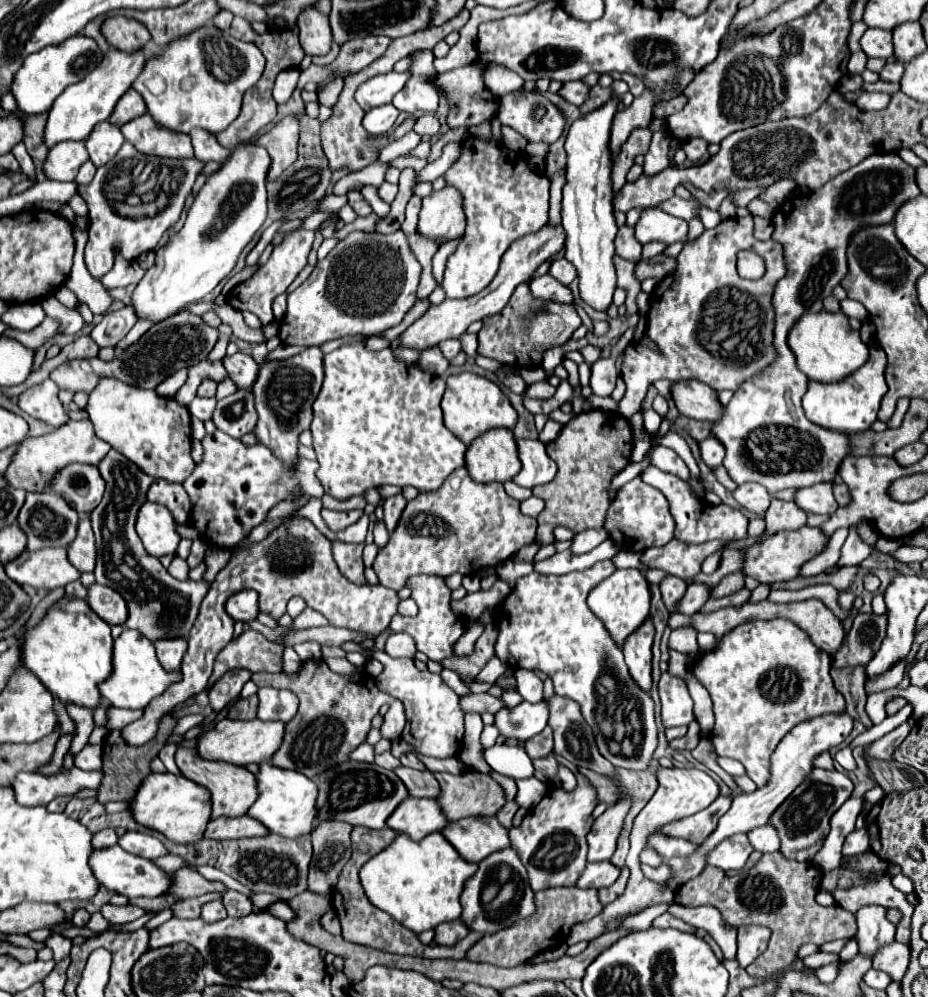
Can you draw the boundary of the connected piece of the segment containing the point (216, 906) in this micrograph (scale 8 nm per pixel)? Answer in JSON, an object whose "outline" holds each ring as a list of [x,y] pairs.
{"outline":[[[210,901],[202,907],[202,919],[208,921],[208,923],[214,923],[214,921],[220,921],[226,917],[226,909],[222,905],[222,901]]]}

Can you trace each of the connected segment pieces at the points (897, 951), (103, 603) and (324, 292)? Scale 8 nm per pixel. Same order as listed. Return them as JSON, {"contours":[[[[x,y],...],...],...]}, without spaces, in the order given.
{"contours":[[[[888,943],[886,947],[880,947],[874,955],[874,969],[882,969],[892,977],[892,981],[900,981],[908,969],[910,949],[902,943]]],[[[92,583],[88,587],[86,601],[90,609],[100,615],[108,625],[122,625],[126,621],[126,603],[114,589],[100,583]]],[[[352,231],[346,239],[338,241],[336,247],[322,261],[318,261],[312,275],[296,291],[288,295],[288,311],[280,321],[278,337],[282,345],[312,347],[346,335],[370,337],[390,327],[396,327],[398,323],[402,323],[404,315],[416,303],[420,273],[422,273],[422,267],[418,259],[412,255],[402,231],[396,231],[392,235]]]]}

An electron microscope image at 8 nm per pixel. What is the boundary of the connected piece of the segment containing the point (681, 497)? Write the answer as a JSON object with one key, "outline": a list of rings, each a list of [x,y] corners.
{"outline":[[[646,467],[642,469],[640,473],[640,479],[646,483],[646,485],[652,485],[656,489],[662,491],[662,495],[668,499],[670,503],[670,513],[676,521],[676,529],[674,529],[674,535],[676,539],[684,541],[684,543],[704,543],[708,539],[726,539],[726,541],[744,541],[747,538],[747,529],[748,529],[748,517],[738,511],[738,509],[732,509],[728,505],[708,505],[704,501],[698,501],[688,483],[670,475],[670,473],[664,473],[656,467]]]}

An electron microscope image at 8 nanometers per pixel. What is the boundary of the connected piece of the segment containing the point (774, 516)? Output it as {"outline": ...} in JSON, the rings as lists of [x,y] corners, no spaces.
{"outline":[[[772,499],[764,519],[766,519],[766,531],[758,541],[764,541],[778,531],[796,531],[806,525],[806,513],[802,513],[800,507],[796,507],[792,501],[786,503],[778,499]]]}

